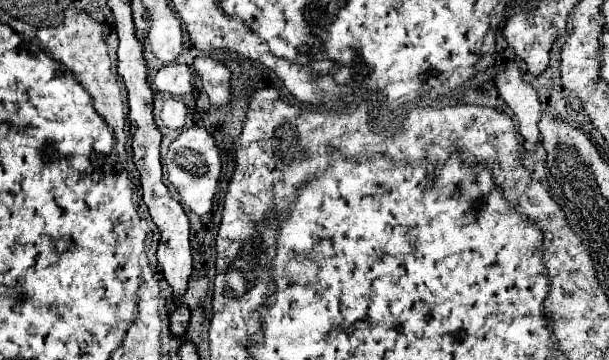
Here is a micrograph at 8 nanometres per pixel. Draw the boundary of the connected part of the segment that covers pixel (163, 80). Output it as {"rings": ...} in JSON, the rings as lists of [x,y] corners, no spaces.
{"rings":[[[170,63],[164,65],[152,79],[152,85],[172,97],[182,97],[192,91],[192,73],[188,65]]]}

